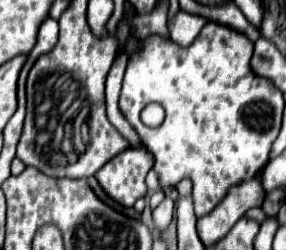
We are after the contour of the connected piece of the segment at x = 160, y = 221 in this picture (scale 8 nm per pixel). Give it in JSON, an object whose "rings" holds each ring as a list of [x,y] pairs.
{"rings":[[[164,197],[164,201],[154,209],[154,223],[158,229],[166,229],[174,217],[174,201]]]}

